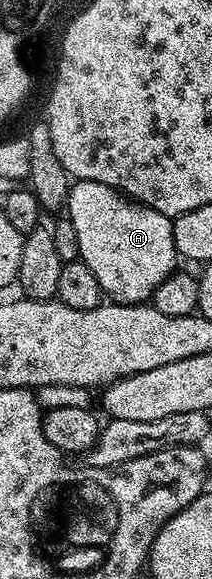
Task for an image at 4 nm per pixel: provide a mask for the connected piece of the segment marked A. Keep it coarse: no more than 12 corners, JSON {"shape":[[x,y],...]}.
{"shape":[[76,181],[79,258],[115,304],[179,264],[173,220]]}

